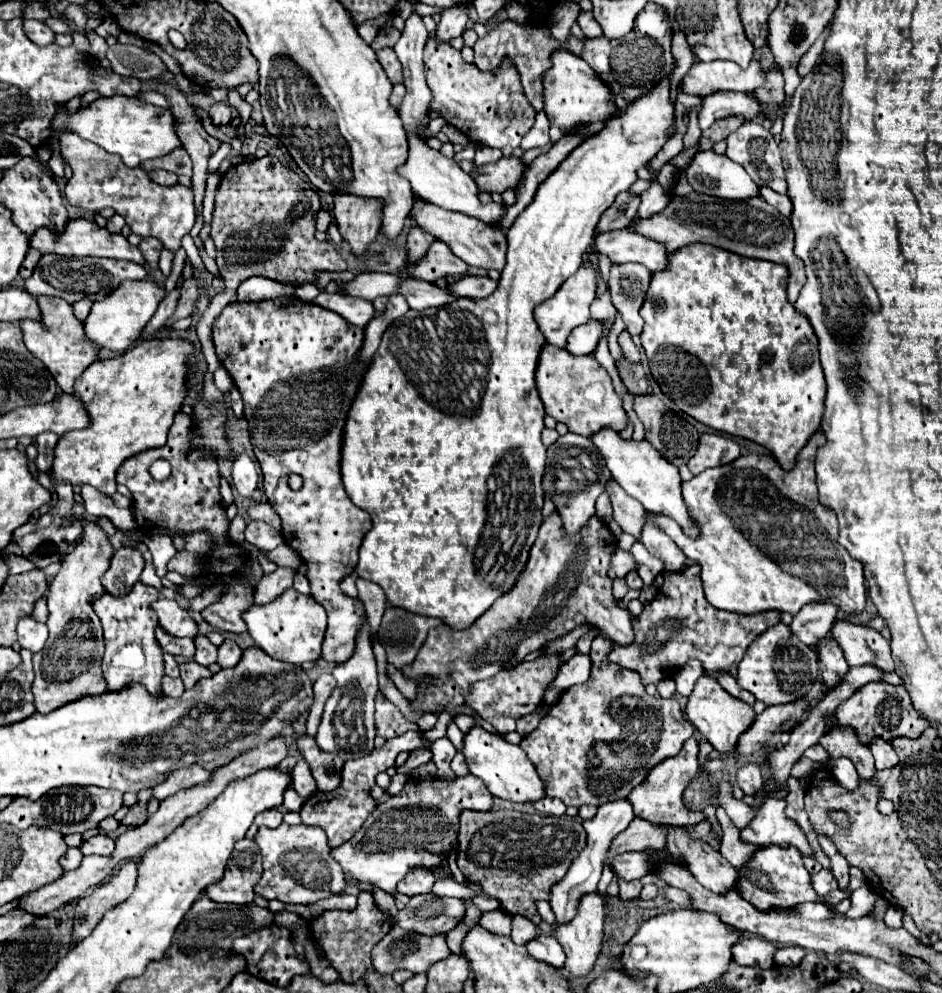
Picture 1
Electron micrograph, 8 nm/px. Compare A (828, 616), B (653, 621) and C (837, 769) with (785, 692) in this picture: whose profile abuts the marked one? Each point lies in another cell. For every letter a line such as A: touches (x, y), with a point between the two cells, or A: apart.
A: touches (799, 637)
B: touches (755, 638)
C: apart

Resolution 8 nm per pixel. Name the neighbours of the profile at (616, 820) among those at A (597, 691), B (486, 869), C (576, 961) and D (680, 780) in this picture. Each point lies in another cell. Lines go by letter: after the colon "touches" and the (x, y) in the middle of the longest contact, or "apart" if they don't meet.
A: touches (611, 800)
B: touches (572, 861)
C: touches (576, 907)
D: touches (632, 806)

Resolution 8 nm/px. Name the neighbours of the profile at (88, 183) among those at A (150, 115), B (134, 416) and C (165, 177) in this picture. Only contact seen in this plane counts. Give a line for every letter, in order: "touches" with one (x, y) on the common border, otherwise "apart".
A: touches (101, 147)
B: apart
C: touches (160, 183)

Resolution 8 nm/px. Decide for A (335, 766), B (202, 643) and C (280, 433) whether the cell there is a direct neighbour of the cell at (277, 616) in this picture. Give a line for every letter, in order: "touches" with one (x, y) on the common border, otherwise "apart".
A: apart
B: apart
C: touches (326, 621)

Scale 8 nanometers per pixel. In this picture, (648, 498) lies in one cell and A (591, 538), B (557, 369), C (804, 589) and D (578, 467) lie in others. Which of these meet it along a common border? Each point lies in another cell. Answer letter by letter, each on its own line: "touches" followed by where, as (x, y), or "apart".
A: apart
B: touches (604, 427)
C: touches (675, 520)
D: touches (601, 455)

